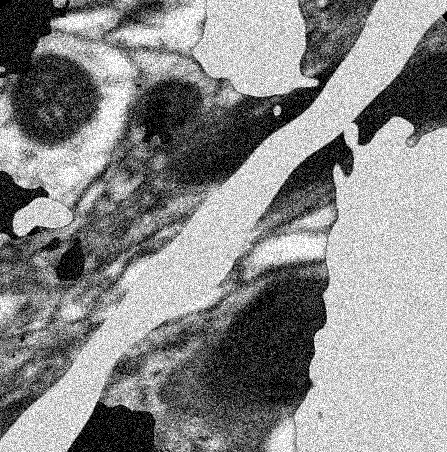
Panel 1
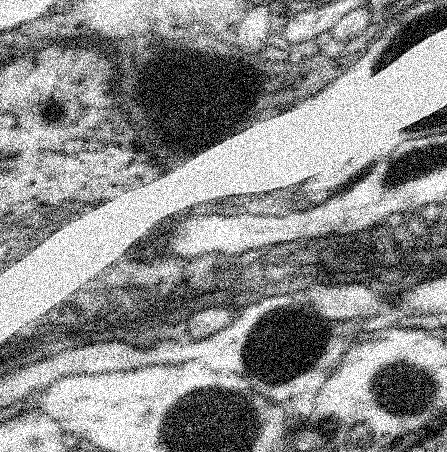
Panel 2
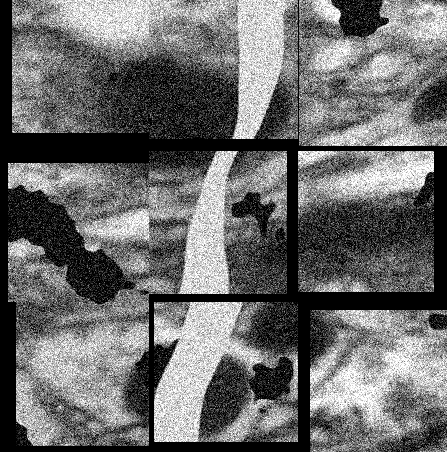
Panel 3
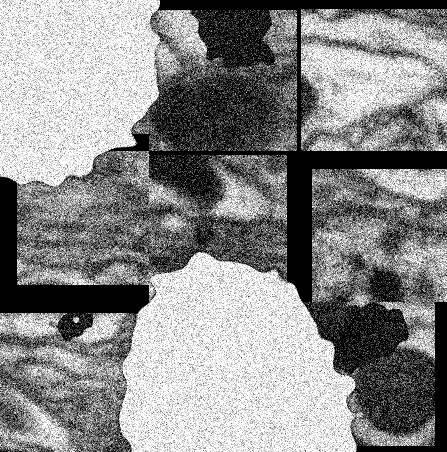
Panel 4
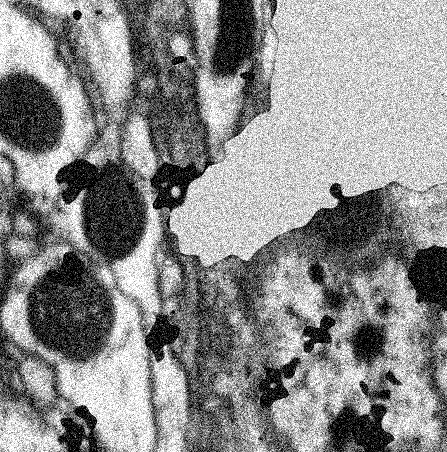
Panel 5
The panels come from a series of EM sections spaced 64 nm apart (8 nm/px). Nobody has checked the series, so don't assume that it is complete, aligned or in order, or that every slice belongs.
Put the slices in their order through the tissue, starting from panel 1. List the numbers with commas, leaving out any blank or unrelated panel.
1, 3, 2, 5, 4

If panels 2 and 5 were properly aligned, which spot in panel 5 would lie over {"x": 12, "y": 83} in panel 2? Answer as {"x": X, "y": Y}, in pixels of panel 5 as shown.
{"x": 408, "y": 371}

